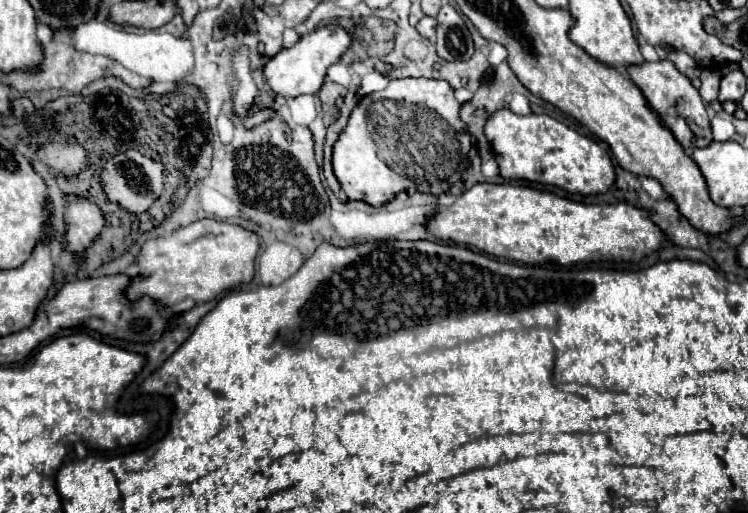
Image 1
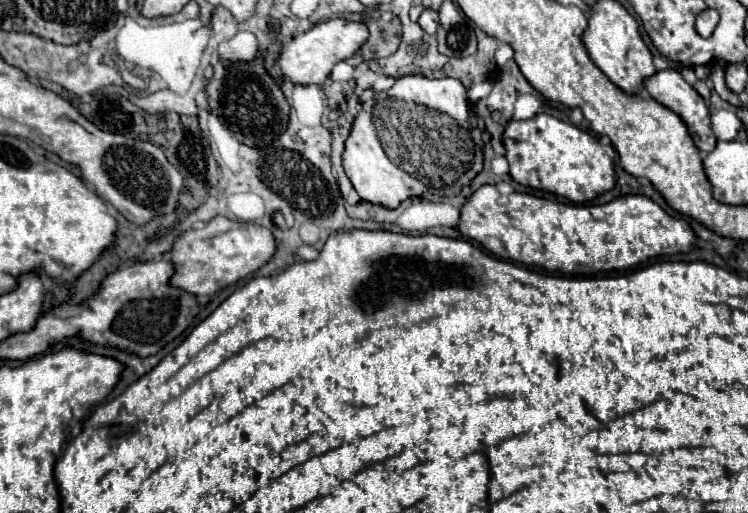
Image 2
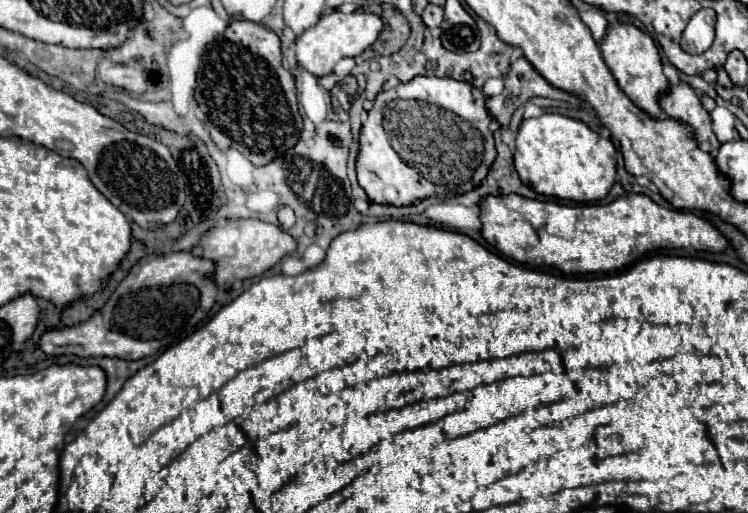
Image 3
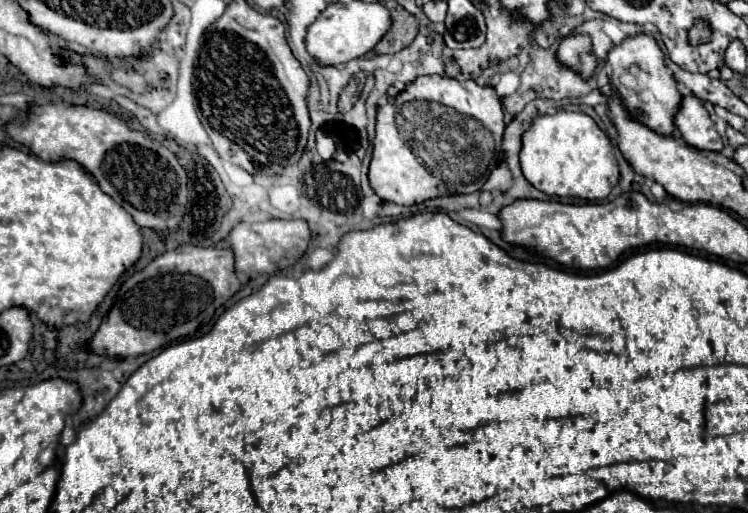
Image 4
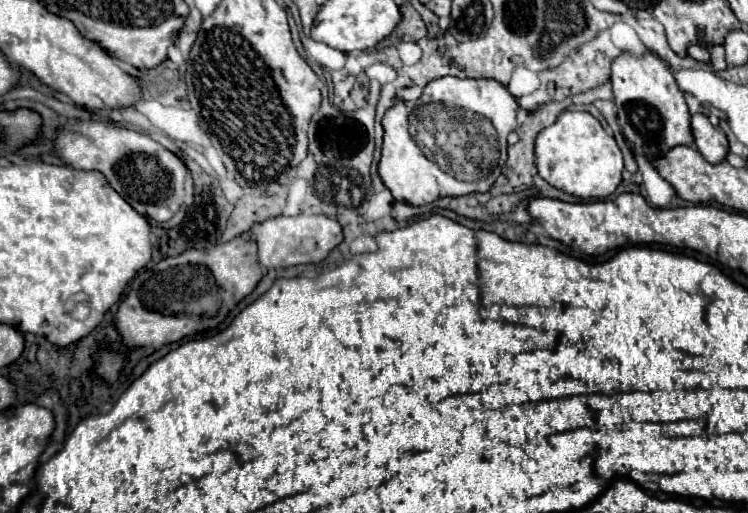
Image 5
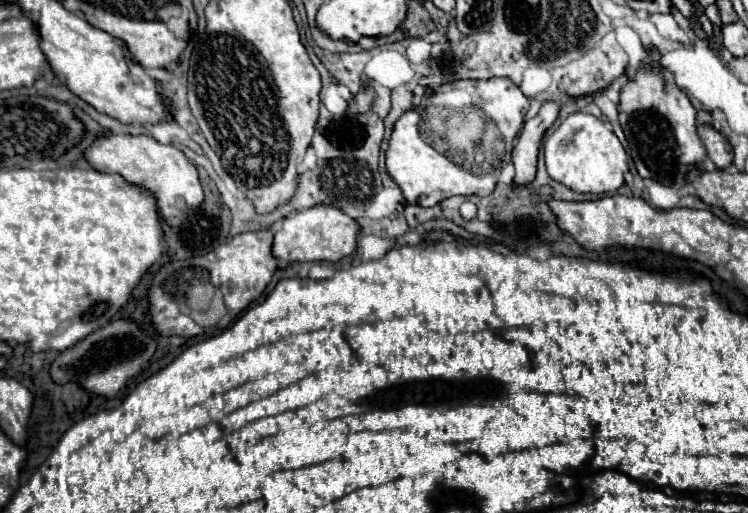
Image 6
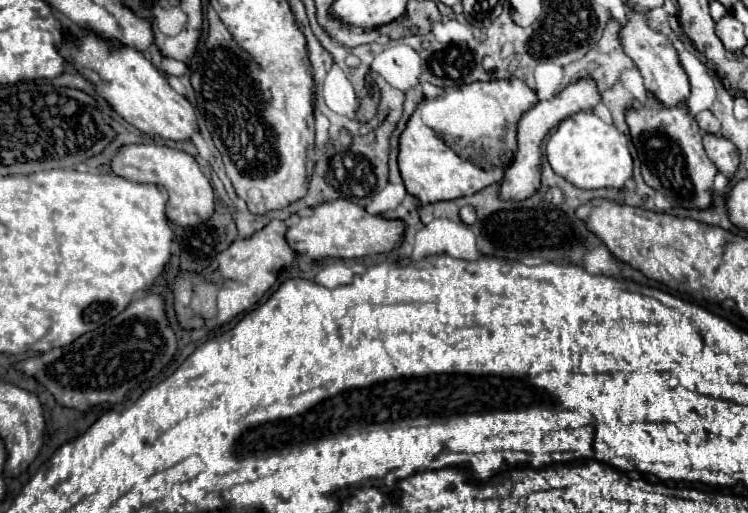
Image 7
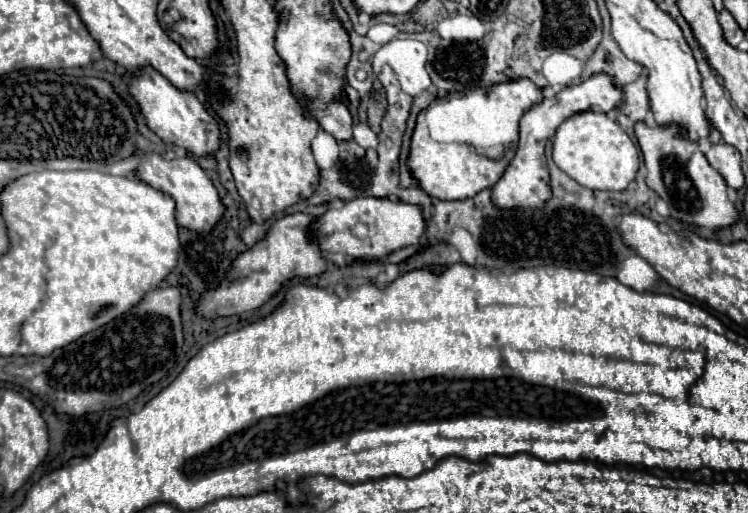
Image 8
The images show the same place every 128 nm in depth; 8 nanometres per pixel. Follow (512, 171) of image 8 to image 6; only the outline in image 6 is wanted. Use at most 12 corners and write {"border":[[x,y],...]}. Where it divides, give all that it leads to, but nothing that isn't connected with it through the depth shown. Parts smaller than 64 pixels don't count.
{"border":[[562,100],[544,102],[524,122],[512,152],[514,186],[534,180],[542,136],[558,118]]}

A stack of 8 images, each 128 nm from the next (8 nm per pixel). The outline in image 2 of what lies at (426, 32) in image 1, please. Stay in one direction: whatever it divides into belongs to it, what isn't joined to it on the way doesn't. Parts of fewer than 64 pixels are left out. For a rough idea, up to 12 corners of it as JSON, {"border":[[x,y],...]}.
{"border":[[422,12],[418,24],[424,32],[436,34],[438,12]]}

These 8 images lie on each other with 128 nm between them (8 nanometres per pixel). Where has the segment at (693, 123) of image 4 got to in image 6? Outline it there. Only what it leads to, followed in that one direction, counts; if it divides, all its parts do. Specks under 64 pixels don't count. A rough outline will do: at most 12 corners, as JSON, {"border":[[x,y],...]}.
{"border":[[698,126],[708,158],[726,170],[732,146],[712,126]]}

